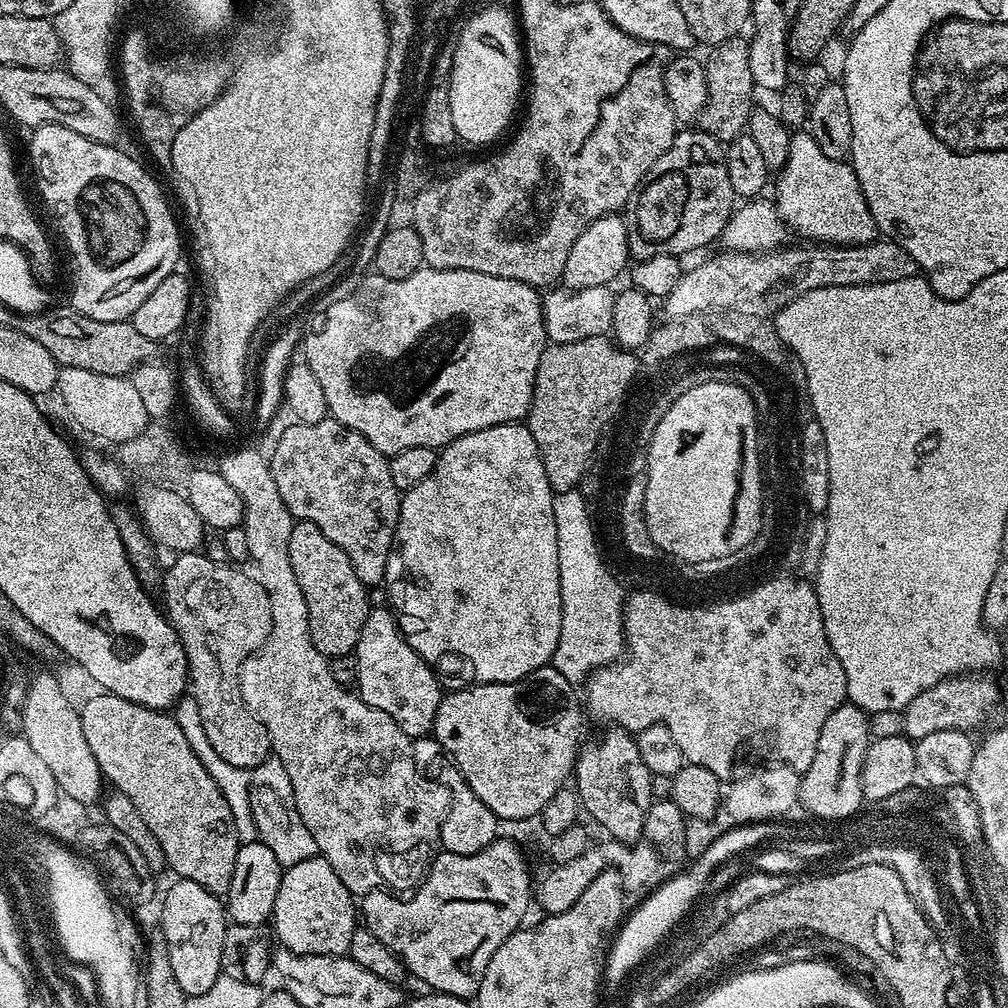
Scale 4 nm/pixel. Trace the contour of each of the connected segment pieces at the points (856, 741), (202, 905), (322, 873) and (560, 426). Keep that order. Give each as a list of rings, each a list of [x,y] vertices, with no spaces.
[[[851,702],[839,704],[826,718],[810,770],[800,777],[799,807],[805,808],[809,817],[820,813],[825,816],[842,816],[856,807],[862,789],[862,766],[870,743],[870,716]]]
[[[177,879],[175,883],[169,886],[168,893],[164,896],[158,928],[166,938],[166,946],[170,950],[170,966],[174,970],[174,978],[178,978],[178,986],[182,986],[188,997],[206,994],[206,990],[210,990],[210,986],[214,986],[214,982],[222,974],[222,944],[230,921],[221,897],[210,894],[210,890],[198,886],[198,882]]]
[[[321,855],[306,858],[306,862],[298,862],[294,866],[283,869],[278,898],[274,898],[274,910],[271,923],[274,925],[274,936],[283,947],[290,949],[299,956],[318,954],[319,956],[342,956],[347,953],[350,938],[356,933],[358,927],[358,904],[354,901],[354,893],[342,886],[342,878],[326,862]]]
[[[607,335],[565,344],[549,343],[544,349],[538,362],[538,374],[534,378],[534,394],[526,423],[530,434],[534,434],[534,442],[538,442],[538,454],[542,458],[542,466],[546,466],[546,478],[553,493],[570,492],[579,485],[594,457],[594,441],[596,433],[600,432],[600,425],[624,401],[626,390],[632,387],[637,375],[637,353],[621,348]]]

